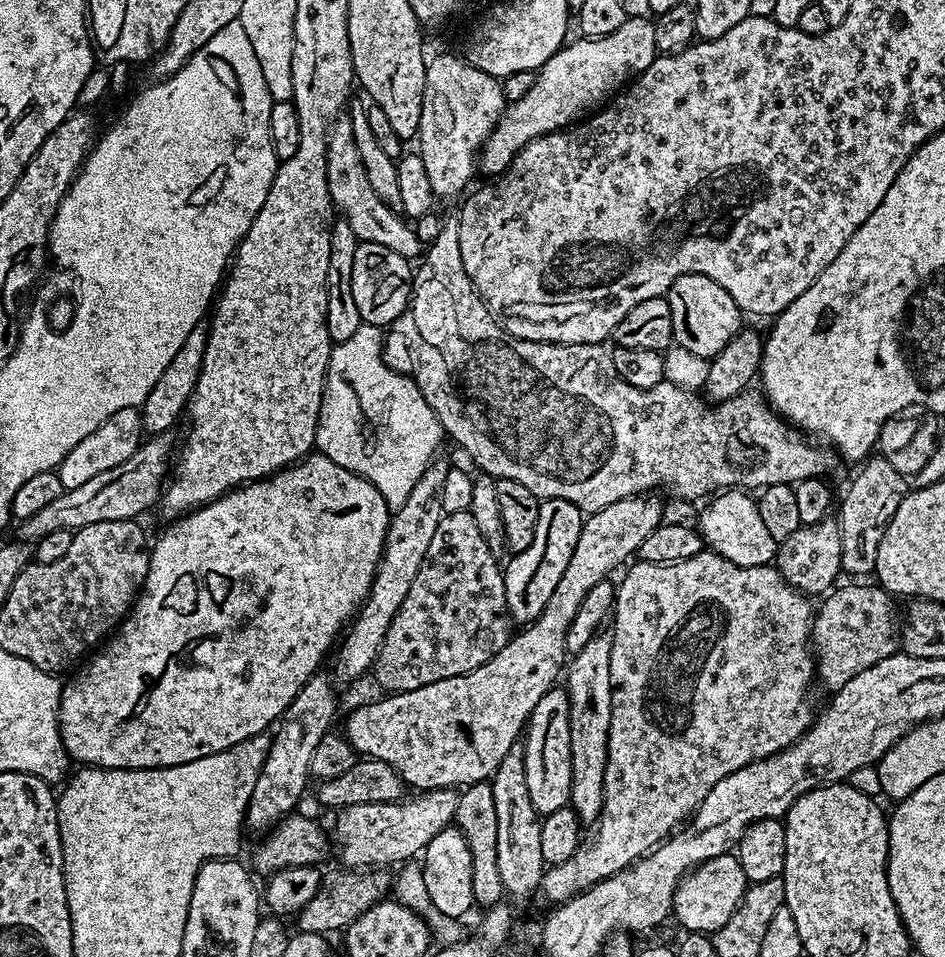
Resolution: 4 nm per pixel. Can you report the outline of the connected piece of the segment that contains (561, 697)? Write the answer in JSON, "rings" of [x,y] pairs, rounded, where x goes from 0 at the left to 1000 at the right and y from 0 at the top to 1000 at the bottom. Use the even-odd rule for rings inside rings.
{"rings":[[[586,717],[574,729],[561,746],[557,764],[552,769],[557,822],[561,824],[561,838],[568,848],[579,851],[592,844],[602,843],[603,830],[603,750],[601,749],[601,725],[596,718]]]}

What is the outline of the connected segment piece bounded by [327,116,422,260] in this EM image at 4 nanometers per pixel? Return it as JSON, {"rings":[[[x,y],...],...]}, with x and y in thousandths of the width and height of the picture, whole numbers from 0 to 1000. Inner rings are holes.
{"rings":[[[366,121],[357,124],[347,141],[346,194],[352,214],[375,241],[380,254],[392,252],[397,256],[408,257],[433,272],[446,266],[447,254],[441,249],[439,239],[418,218],[408,216],[393,197],[386,175],[379,164],[379,155],[374,150],[372,126]]]}

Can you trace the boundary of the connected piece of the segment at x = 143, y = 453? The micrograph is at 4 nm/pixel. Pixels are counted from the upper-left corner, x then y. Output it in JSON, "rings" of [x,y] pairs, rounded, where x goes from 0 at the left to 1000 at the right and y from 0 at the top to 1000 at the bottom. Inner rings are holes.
{"rings":[[[182,451],[162,455],[153,459],[148,469],[138,479],[133,479],[129,487],[121,487],[121,491],[108,491],[108,495],[93,501],[88,508],[69,510],[59,524],[40,533],[36,541],[20,544],[20,563],[25,566],[37,566],[53,558],[53,554],[62,552],[79,554],[95,550],[99,545],[144,543],[156,531],[161,531],[164,527],[166,530],[180,493],[180,482],[188,464],[184,457]]]}

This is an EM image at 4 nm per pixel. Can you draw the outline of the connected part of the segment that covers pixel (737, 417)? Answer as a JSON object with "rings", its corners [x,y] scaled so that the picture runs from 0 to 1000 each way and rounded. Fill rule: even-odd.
{"rings":[[[486,225],[470,226],[466,235],[466,243],[456,254],[452,256],[447,271],[438,284],[438,296],[436,298],[436,312],[432,325],[428,326],[413,341],[413,346],[407,350],[404,368],[407,373],[420,372],[423,377],[418,377],[417,383],[420,389],[435,390],[444,405],[447,416],[459,428],[467,447],[484,464],[491,468],[491,472],[505,485],[509,494],[516,494],[525,502],[543,502],[552,504],[557,512],[570,518],[572,524],[595,520],[599,525],[607,525],[614,534],[625,537],[646,529],[646,525],[654,525],[658,520],[667,520],[678,516],[689,515],[699,506],[708,510],[715,518],[725,518],[732,522],[735,518],[748,519],[750,516],[767,511],[807,512],[815,507],[841,506],[853,498],[871,498],[872,493],[880,493],[888,485],[890,478],[884,471],[875,467],[862,468],[860,461],[853,458],[848,448],[837,444],[803,409],[788,408],[781,411],[777,416],[763,418],[750,424],[746,415],[733,412],[727,405],[717,405],[706,399],[692,403],[688,408],[678,408],[675,403],[667,403],[650,387],[648,369],[639,359],[576,359],[572,355],[549,355],[544,349],[534,345],[532,338],[522,330],[516,319],[504,305],[504,300],[497,295],[493,282],[489,278],[489,257],[485,257],[485,240],[487,239]]]}

